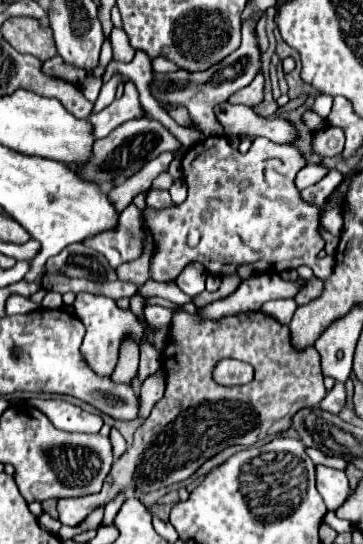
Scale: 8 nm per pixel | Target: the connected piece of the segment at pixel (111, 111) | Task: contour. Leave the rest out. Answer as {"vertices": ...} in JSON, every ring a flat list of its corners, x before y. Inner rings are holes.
{"vertices":[[128,80,124,86,122,98,114,100,110,106,106,106,100,112,92,112,88,116,88,122,92,124,94,138,104,138,116,126,124,124,126,120,140,118,140,116,142,116,142,108,140,108,140,100,138,100,138,90,136,90,134,82]]}

